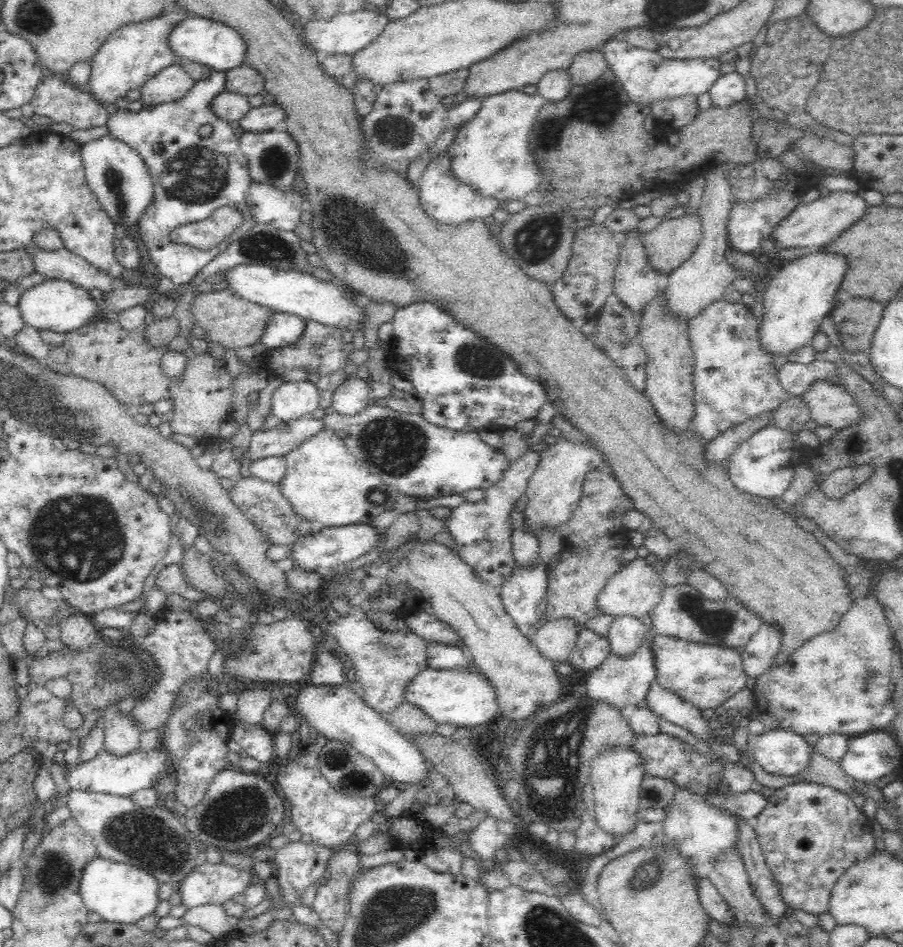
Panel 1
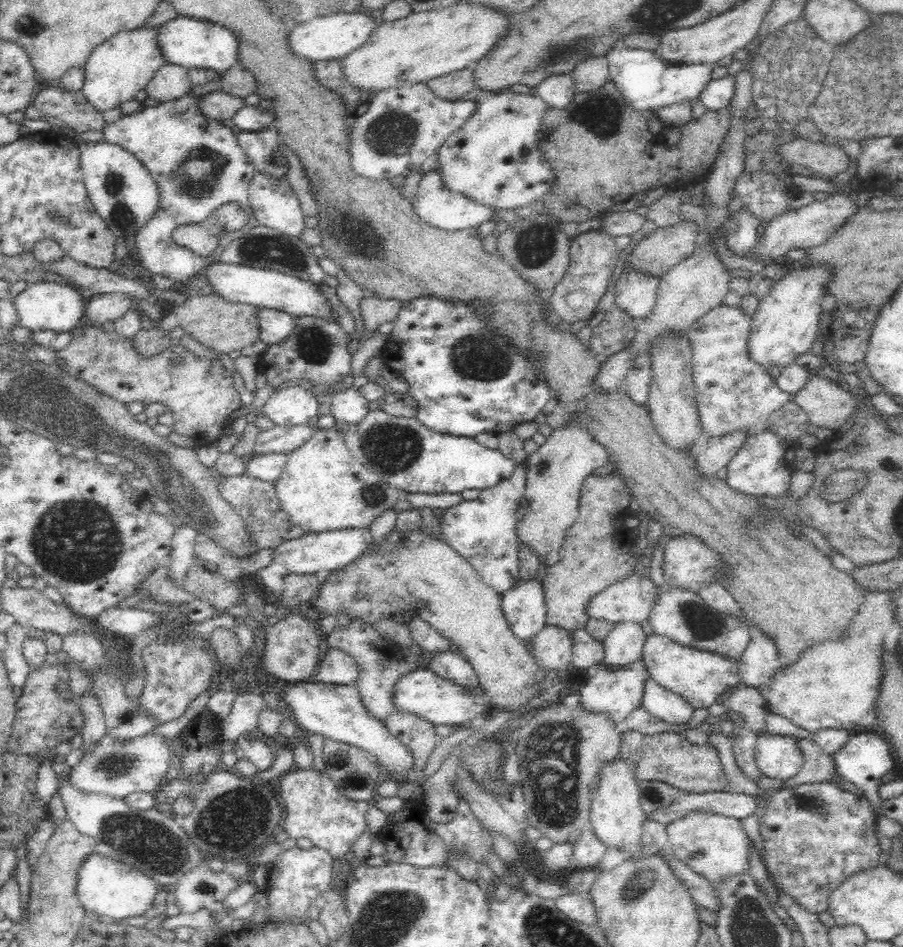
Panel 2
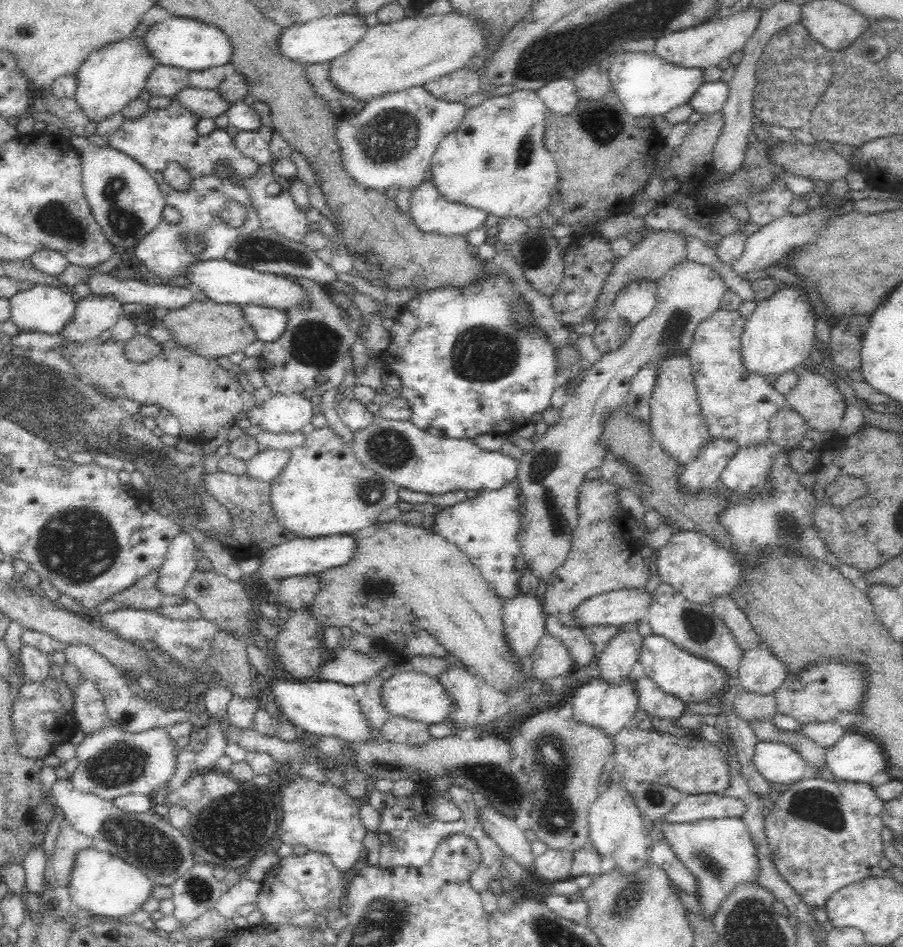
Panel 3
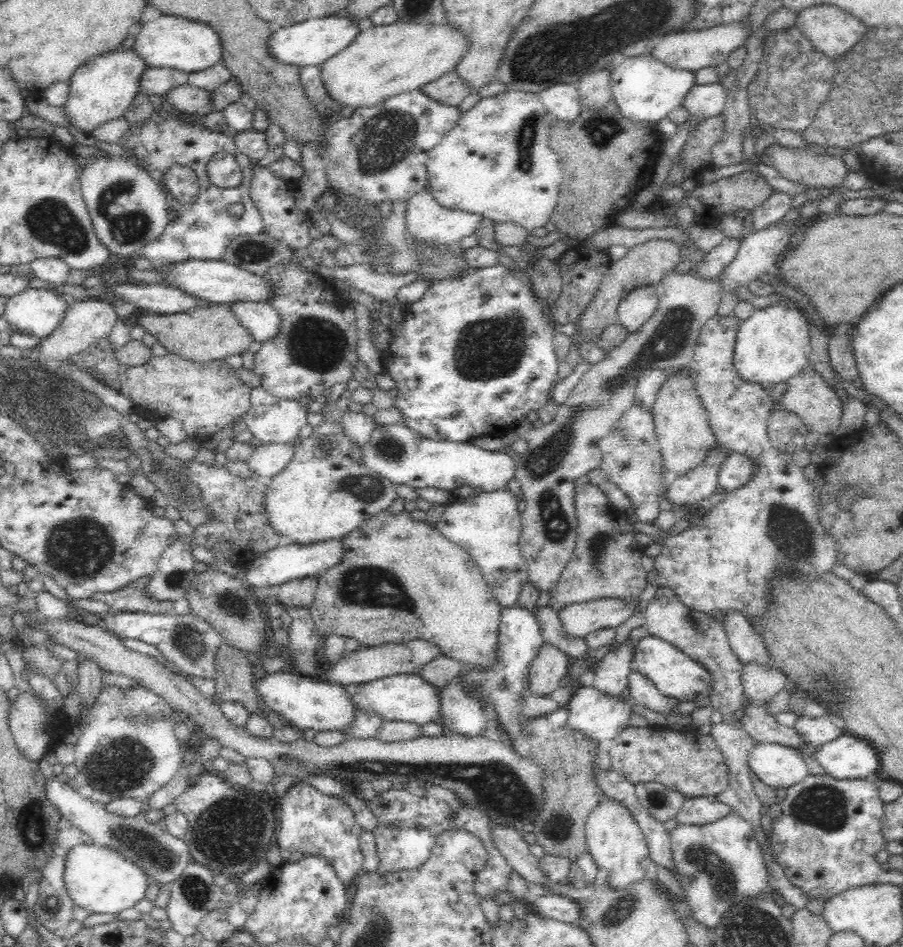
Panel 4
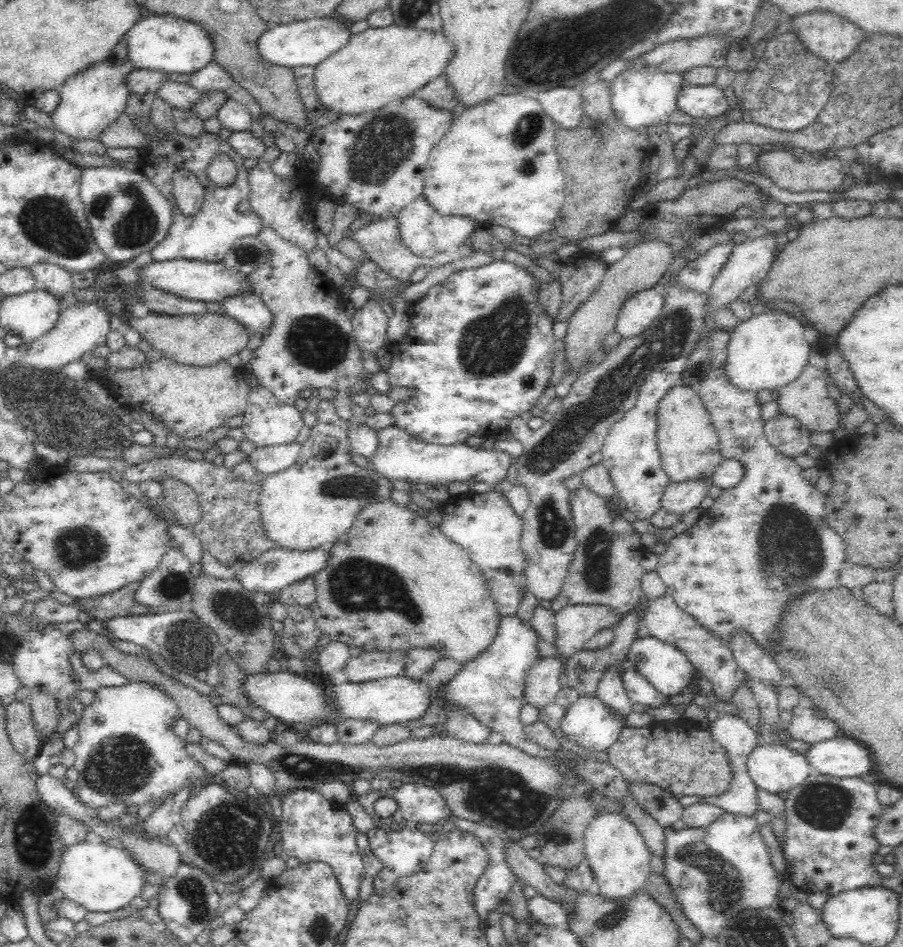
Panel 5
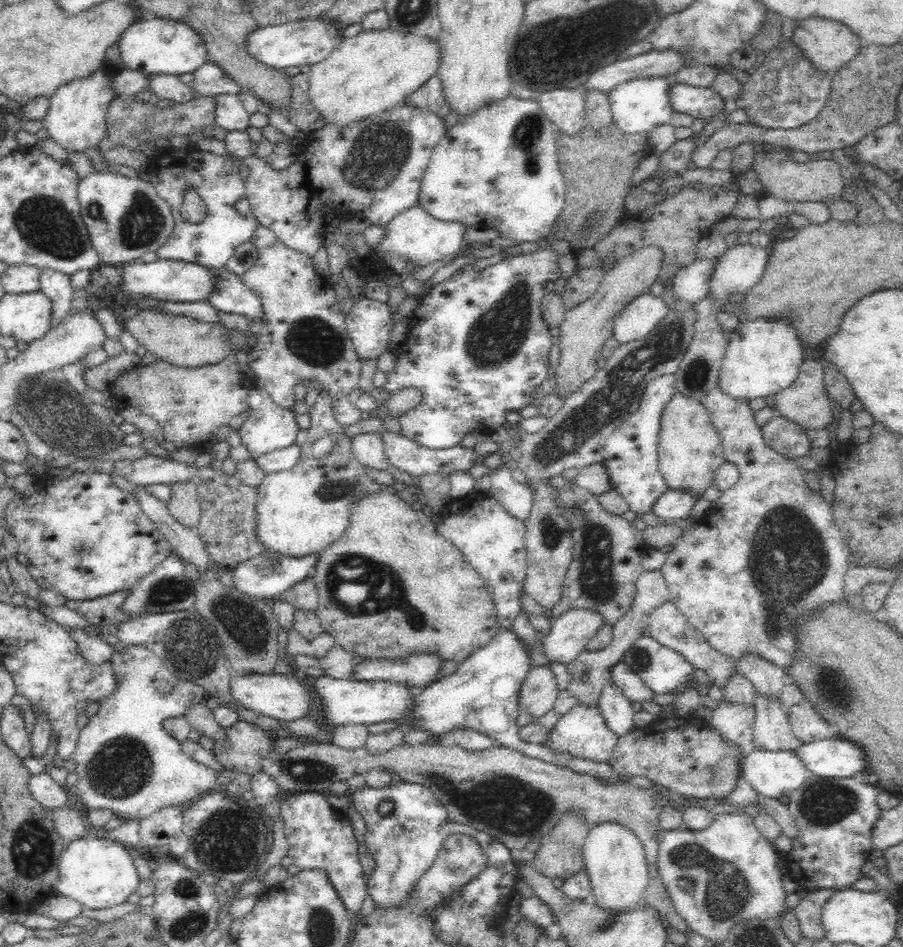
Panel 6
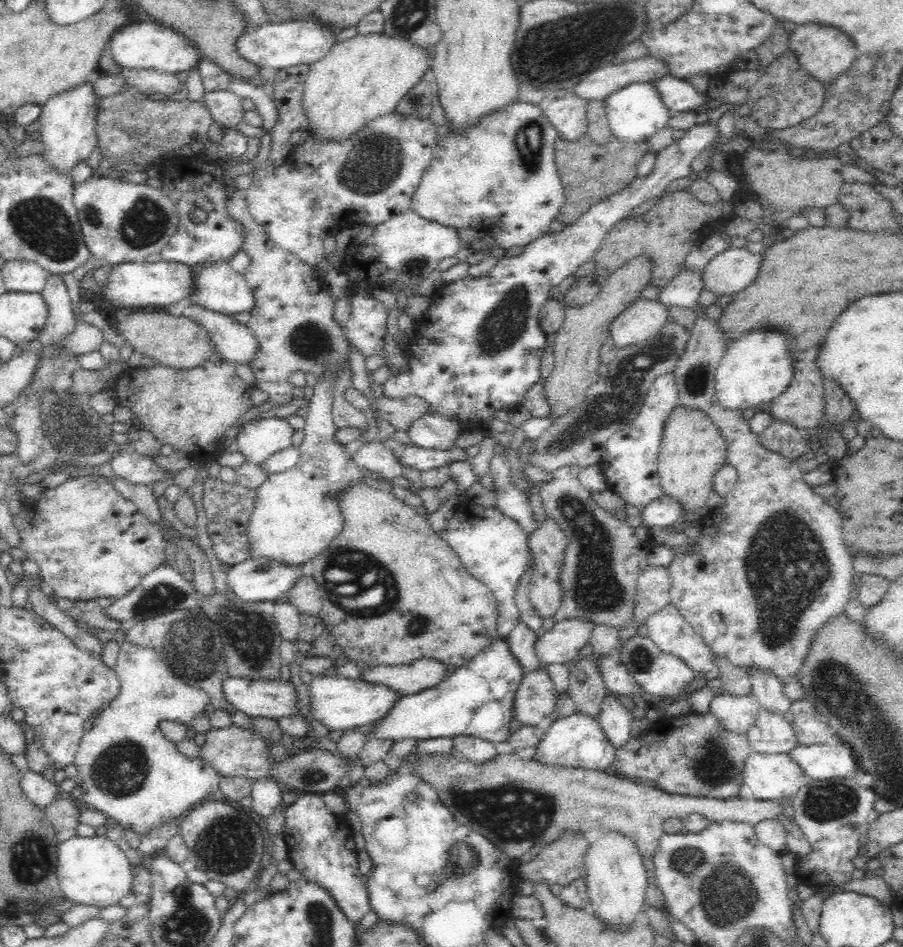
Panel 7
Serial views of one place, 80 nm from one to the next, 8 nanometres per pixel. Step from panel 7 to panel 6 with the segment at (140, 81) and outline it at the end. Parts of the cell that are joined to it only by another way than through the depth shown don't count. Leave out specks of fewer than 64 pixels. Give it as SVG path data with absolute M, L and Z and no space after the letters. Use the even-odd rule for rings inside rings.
M146 74L148 79L148 90L158 102L182 104L192 99L192 91L187 84L180 81L178 75L174 74Z

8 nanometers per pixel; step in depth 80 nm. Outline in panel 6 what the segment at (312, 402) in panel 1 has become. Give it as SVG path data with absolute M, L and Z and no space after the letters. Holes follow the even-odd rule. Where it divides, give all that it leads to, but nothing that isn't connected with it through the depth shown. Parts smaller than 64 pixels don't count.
M252 388L248 396L250 418L244 422L243 426L238 430L242 445L246 447L250 453L250 459L258 460L260 456L278 450L287 448L295 444L295 439L299 431L297 424L297 415L293 409L284 409L272 403L271 397L266 390L262 388Z

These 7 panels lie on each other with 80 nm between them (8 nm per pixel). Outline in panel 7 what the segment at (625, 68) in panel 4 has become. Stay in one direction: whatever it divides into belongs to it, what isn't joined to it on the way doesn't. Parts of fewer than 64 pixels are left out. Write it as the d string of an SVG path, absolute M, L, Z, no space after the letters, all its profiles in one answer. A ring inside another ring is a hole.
M648 82L630 83L610 93L604 99L604 111L613 138L638 147L642 143L648 144L649 138L667 125L671 113L662 103L658 91Z

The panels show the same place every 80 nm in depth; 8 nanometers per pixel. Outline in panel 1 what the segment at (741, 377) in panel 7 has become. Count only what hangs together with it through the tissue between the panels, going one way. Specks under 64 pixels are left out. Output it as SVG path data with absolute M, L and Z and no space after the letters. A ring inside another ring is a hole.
M811 249L801 258L791 260L790 264L778 268L763 290L763 311L761 321L758 321L758 330L756 330L760 333L760 349L774 357L781 355L788 360L787 358L792 352L811 344L812 338L820 330L820 322L830 314L837 303L831 304L832 298L841 298L838 286L842 282L846 268L848 268L846 257L838 255L838 253L822 252L817 249Z

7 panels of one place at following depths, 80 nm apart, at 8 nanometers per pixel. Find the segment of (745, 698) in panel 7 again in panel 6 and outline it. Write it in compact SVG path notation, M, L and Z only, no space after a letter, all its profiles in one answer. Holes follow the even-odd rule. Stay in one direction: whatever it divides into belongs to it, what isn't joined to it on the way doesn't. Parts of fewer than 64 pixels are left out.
M718 700L709 721L712 728L739 748L741 754L739 760L743 761L744 757L755 749L752 743L752 728L755 723L754 703L738 704Z

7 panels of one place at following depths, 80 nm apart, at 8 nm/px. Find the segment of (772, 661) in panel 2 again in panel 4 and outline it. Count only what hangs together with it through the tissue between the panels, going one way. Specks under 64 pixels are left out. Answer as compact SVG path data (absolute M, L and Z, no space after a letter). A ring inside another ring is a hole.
M758 664L743 666L743 694L752 701L765 706L774 698L774 695L789 685L784 673L772 668L763 668Z

